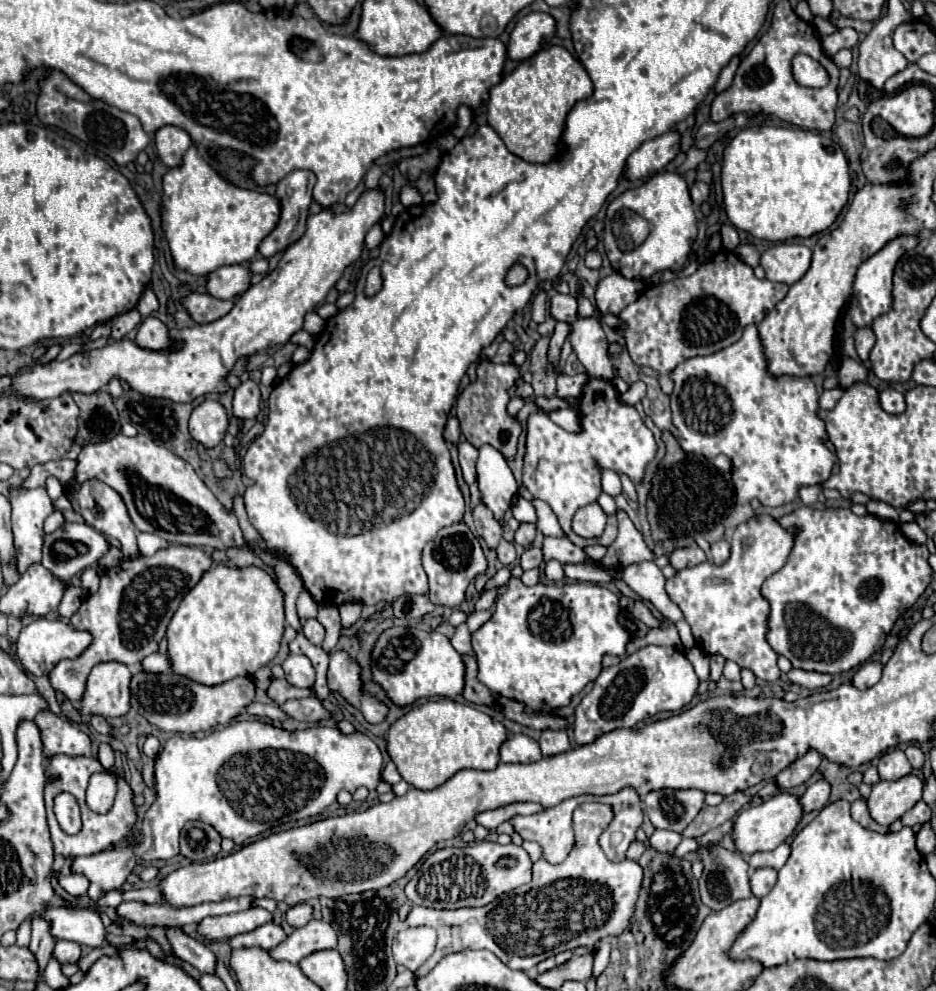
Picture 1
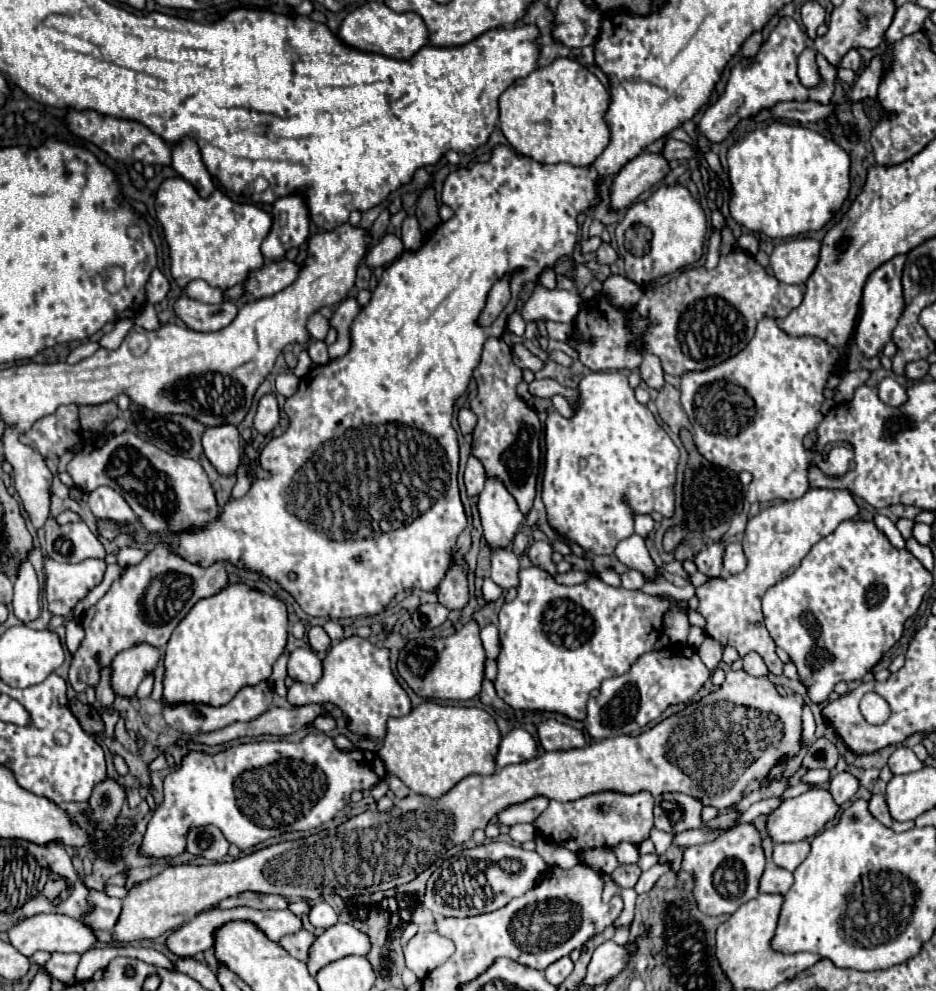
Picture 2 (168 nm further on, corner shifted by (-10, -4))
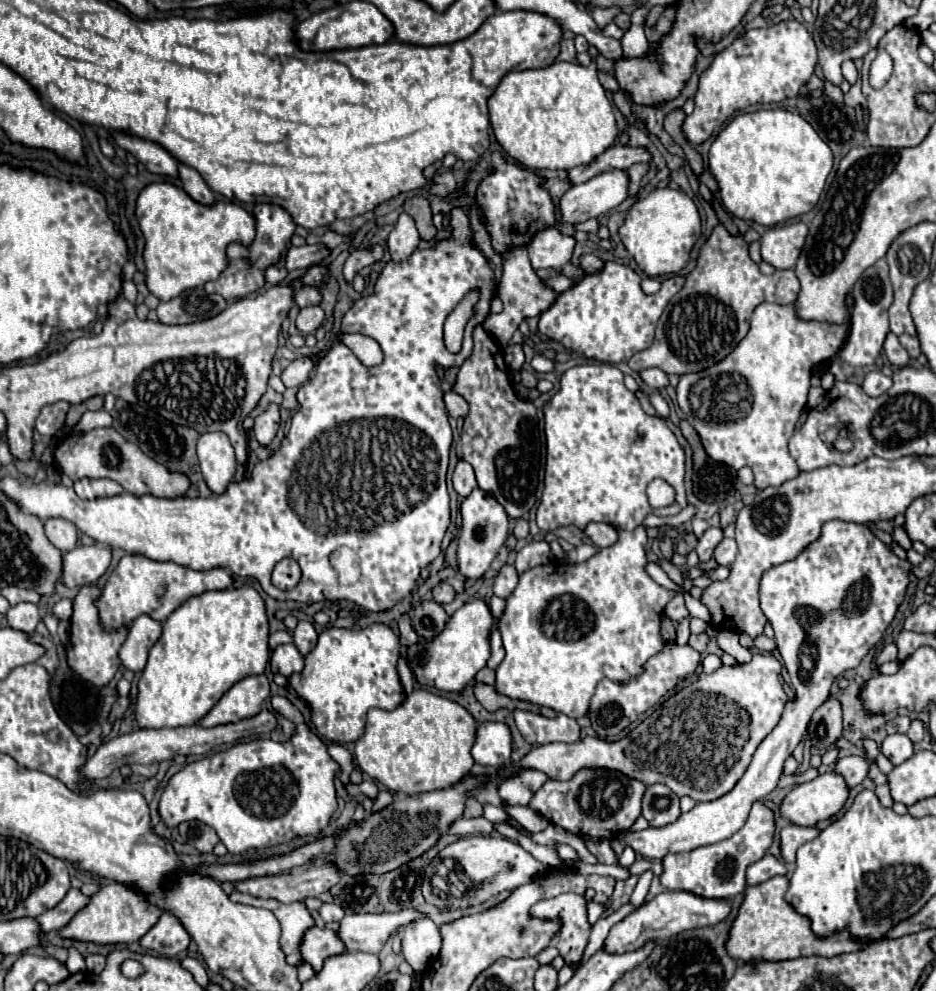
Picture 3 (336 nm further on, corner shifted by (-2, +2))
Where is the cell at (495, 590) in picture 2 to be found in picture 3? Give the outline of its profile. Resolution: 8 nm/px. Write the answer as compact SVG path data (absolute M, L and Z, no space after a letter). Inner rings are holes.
M477 487L461 503L461 519L463 519L463 525L457 537L457 567L459 567L459 573L463 573L467 579L479 579L489 569L491 561L495 559L495 555L499 553L499 549L507 539L509 517L491 495L487 495L485 491L479 491Z

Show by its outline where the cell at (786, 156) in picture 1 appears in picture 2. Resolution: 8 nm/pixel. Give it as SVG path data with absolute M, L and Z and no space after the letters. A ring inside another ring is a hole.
M779 121L767 125L767 129L755 129L743 141L735 143L727 153L727 165L733 187L733 197L729 199L731 217L749 231L765 233L771 239L785 239L823 229L833 219L835 211L843 207L851 189L851 159L841 145L825 139L817 131Z

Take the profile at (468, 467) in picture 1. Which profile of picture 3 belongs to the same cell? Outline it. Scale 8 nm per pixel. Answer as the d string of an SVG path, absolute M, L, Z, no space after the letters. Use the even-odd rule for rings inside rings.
M459 461L459 463L457 463L457 467L455 467L455 471L453 471L453 487L455 487L455 491L457 491L461 497L467 497L467 495L477 487L473 467L471 467L467 461Z

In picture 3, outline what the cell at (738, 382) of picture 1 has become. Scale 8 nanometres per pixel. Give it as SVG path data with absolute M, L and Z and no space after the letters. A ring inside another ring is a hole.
M795 303L757 305L749 333L731 355L707 371L683 375L677 385L679 407L697 429L709 457L733 469L751 467L759 491L793 479L797 463L789 455L787 443L807 403L811 369L819 359L835 357L845 337L843 325L799 319Z

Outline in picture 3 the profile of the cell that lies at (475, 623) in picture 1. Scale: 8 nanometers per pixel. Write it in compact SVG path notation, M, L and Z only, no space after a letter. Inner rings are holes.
M497 629L491 631L491 659L487 661L487 667L489 669L497 669L499 663L503 661L505 657L505 649L503 649L503 643L501 643L501 633Z

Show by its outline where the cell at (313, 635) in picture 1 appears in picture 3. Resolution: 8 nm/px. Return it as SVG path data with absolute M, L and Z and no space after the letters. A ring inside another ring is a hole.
M299 621L299 625L293 631L293 643L299 649L301 655L307 655L315 643L317 643L317 631L309 621Z

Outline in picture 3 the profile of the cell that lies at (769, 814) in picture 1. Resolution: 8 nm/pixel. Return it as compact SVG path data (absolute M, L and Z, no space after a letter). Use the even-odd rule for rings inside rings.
M837 771L821 773L809 783L795 785L781 803L781 813L795 825L817 825L841 811L849 797L845 777Z

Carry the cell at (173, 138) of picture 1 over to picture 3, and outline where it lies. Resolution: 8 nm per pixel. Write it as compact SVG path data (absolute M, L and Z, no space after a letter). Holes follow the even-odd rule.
M179 165L179 175L181 175L183 189L187 191L187 195L191 199L195 199L201 205L213 205L215 203L215 193L207 187L203 177L195 169L191 169L187 165Z

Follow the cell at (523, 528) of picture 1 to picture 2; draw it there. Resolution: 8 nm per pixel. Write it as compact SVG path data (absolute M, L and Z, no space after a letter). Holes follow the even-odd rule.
M533 541L533 545L527 549L527 555L533 561L533 565L549 571L551 575L557 575L555 565L551 563L551 553L553 553L553 549L547 541Z

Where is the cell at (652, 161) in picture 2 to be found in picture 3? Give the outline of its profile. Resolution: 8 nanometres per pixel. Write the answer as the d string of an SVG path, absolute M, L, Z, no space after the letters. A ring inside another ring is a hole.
M607 171L589 179L587 183L573 185L559 201L559 215L563 223L583 223L615 209L627 199L627 173Z

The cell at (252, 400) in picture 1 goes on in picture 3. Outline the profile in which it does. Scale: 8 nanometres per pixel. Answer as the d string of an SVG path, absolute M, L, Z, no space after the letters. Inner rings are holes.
M269 405L265 413L261 413L255 419L255 427L253 427L253 435L259 441L259 445L267 447L279 429L279 407L277 405Z

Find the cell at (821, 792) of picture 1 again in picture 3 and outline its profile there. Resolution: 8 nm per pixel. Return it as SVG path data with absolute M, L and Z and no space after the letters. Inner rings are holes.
M849 755L849 757L843 757L837 761L837 767L835 771L839 771L845 779L847 779L847 787L855 787L859 785L867 773L869 773L869 763L865 757L859 757L859 755Z

